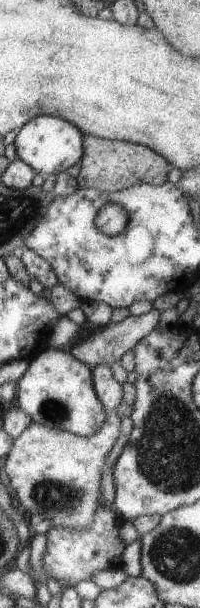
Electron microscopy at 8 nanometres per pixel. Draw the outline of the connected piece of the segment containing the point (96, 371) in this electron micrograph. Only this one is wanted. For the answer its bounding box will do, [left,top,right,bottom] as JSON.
[91,363,122,414]

